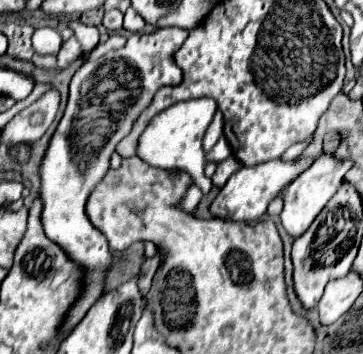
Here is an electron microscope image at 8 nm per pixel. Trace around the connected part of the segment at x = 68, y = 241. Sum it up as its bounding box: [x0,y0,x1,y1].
[40,27,188,331]

